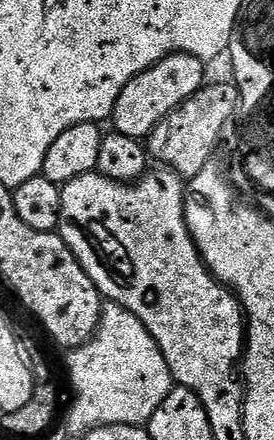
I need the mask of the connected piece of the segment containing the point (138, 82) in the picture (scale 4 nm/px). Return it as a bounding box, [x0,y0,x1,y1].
[110,54,206,140]

